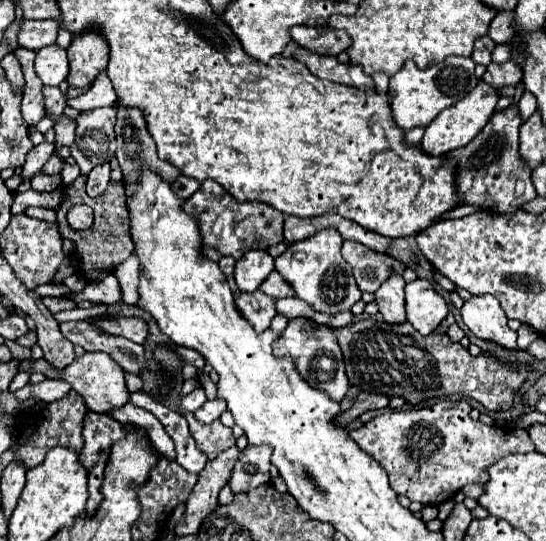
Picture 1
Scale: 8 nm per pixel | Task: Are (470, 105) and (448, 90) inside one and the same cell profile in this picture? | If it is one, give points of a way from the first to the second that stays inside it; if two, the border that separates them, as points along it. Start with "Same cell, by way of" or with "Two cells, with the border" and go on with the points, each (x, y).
Two cells, with the border (426, 127), (443, 110), (462, 100), (463, 96), (469, 94), (481, 80)

